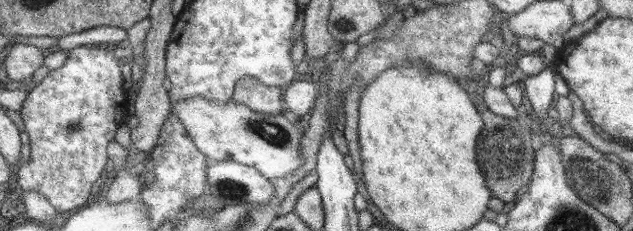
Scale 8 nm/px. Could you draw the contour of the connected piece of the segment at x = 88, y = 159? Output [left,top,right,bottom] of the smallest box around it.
[17,46,130,215]

